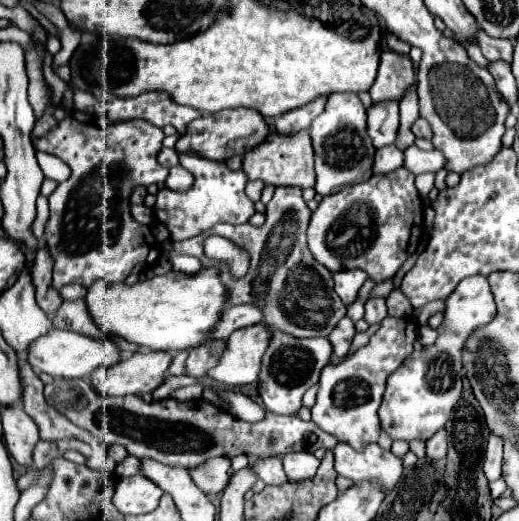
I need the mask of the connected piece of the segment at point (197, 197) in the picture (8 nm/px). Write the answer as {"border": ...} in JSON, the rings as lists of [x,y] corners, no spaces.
{"border":[[[190,154],[180,155],[179,163],[197,176],[195,183],[193,183],[193,189],[189,189],[185,193],[161,189],[157,193],[157,201],[153,207],[157,221],[169,227],[171,240],[183,241],[195,237],[195,235],[211,229],[217,223],[237,225],[237,223],[247,223],[251,219],[251,215],[255,213],[255,205],[245,195],[247,175],[243,171],[229,169],[225,161],[213,161],[213,159]]]}

